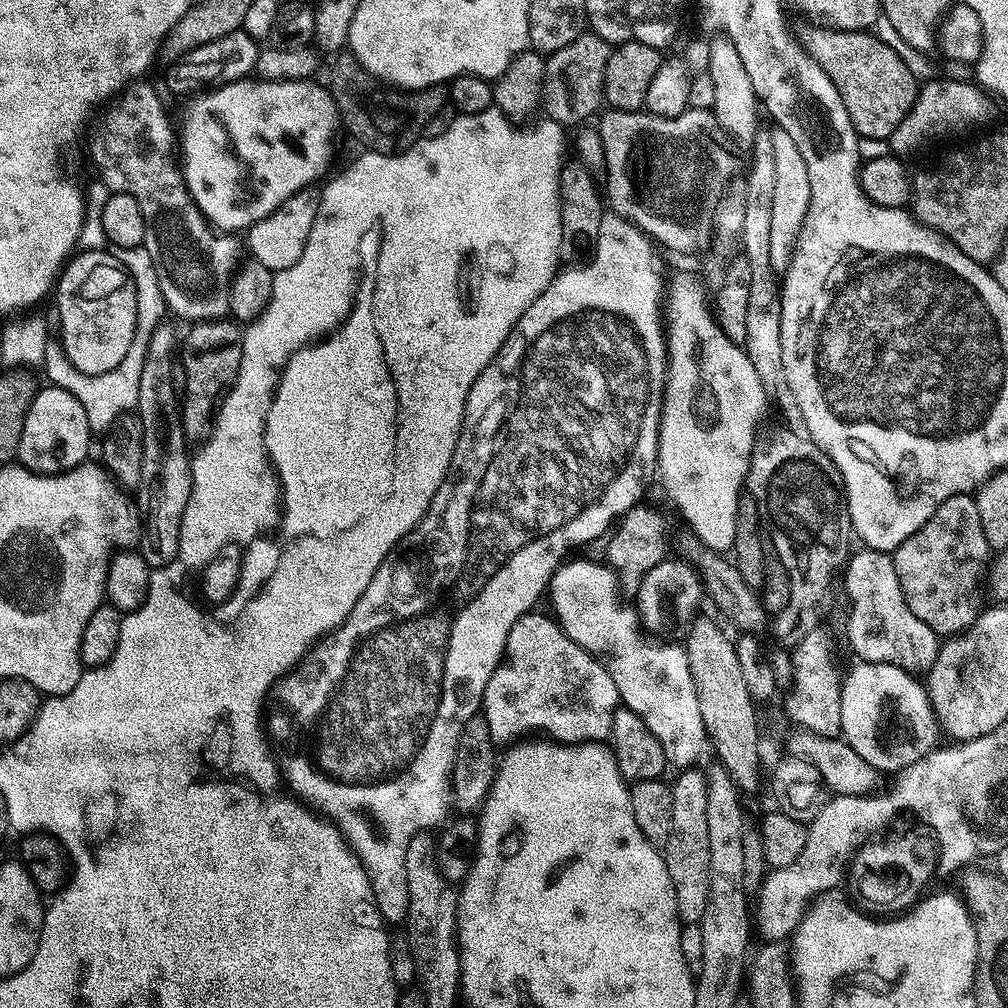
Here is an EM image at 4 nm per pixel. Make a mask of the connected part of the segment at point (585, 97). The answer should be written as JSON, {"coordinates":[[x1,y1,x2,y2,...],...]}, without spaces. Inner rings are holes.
{"coordinates":[[586,30,578,38,574,38,570,46,562,46,562,50,553,52,547,57,542,104,545,109,548,107,548,112,552,115,549,117,555,123,569,126,568,124,576,124,579,120,588,120,592,115,595,117,601,111,605,103,606,62,612,49,613,45,607,40,603,40,591,30]]}

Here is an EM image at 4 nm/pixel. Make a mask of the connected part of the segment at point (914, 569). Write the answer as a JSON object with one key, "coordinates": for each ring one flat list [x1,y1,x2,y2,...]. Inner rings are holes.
{"coordinates":[[971,495,946,498,942,506,934,510,932,517,921,528,914,530,906,542,902,542,891,553,894,570,898,574,898,582,910,610,930,626,941,638,958,636,967,631,976,621,982,611,980,596,976,591,984,580,984,571,990,568,990,549,986,535,983,534,981,519,978,516,978,506]]}

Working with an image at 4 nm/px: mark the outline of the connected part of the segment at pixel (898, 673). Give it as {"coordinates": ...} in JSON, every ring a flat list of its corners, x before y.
{"coordinates":[[856,662,852,669,847,669,843,677,842,686,842,726,840,731,842,739,851,748,858,750,858,758,862,758,869,766,876,769,877,773,892,772,899,774,904,769,929,756,937,747,936,739,942,736,942,729,932,703,928,697,928,689,920,684,915,675,893,664,865,664]]}

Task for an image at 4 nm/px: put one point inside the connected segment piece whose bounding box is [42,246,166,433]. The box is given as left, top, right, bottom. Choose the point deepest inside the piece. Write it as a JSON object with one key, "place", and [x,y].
{"place":[105,397]}

